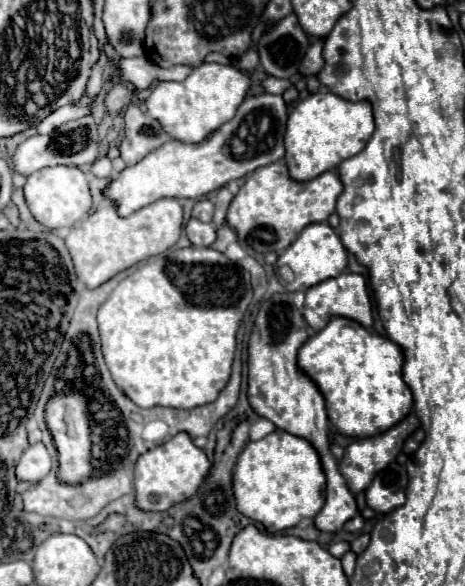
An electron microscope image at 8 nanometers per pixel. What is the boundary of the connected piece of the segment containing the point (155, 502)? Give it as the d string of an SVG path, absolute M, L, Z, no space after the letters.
M178 433L170 441L138 457L136 469L134 469L136 507L140 511L166 511L172 505L186 501L198 491L200 481L206 477L208 469L210 469L210 461L206 453L192 443L188 433Z

